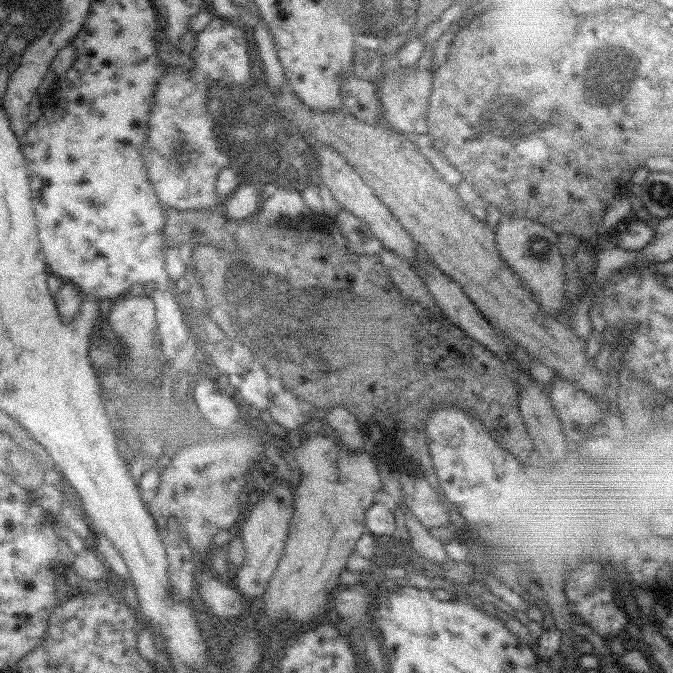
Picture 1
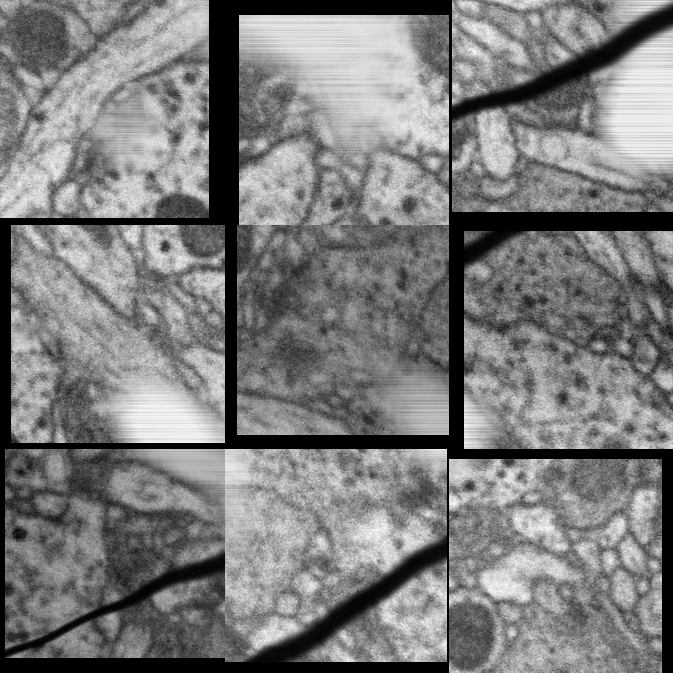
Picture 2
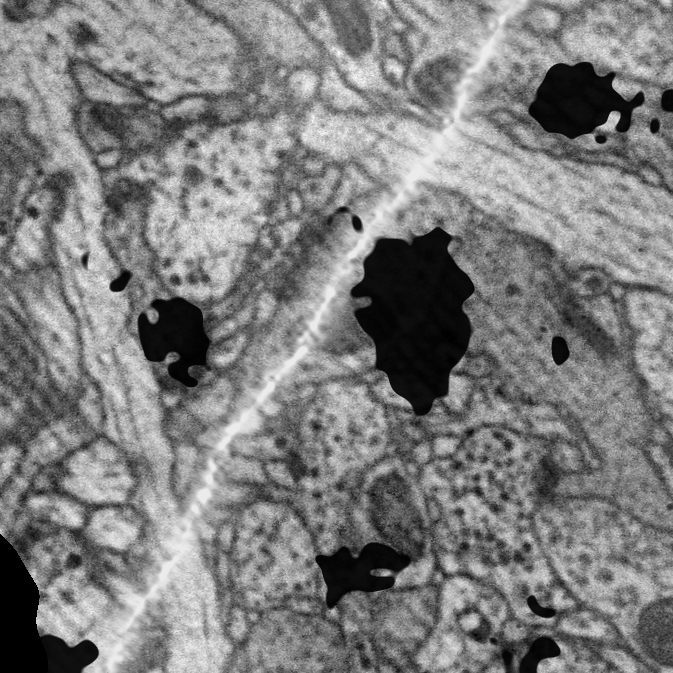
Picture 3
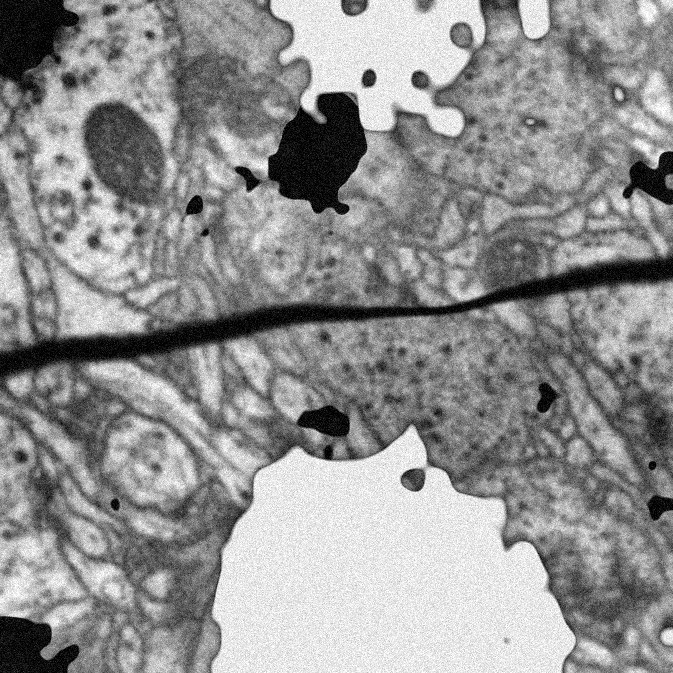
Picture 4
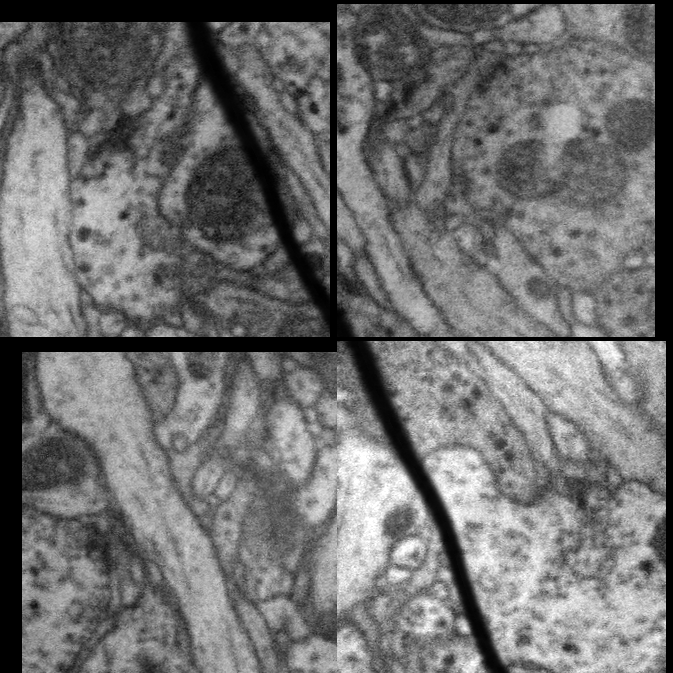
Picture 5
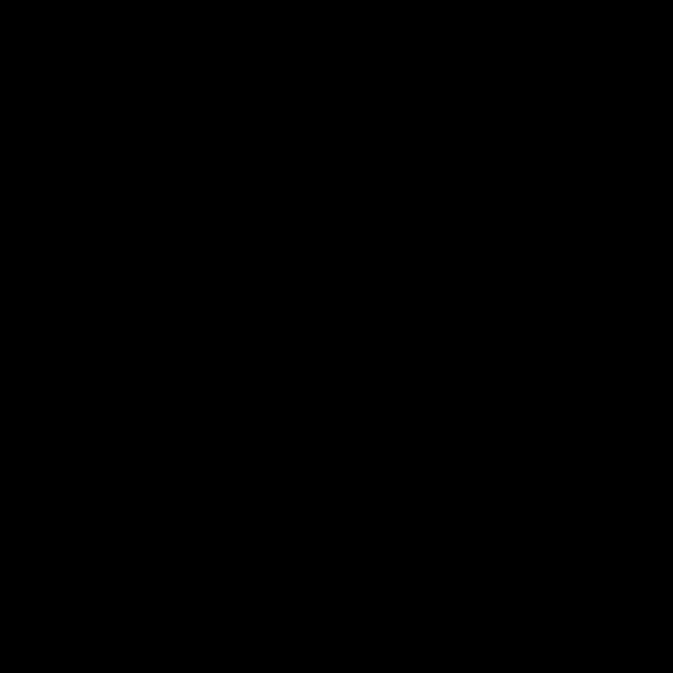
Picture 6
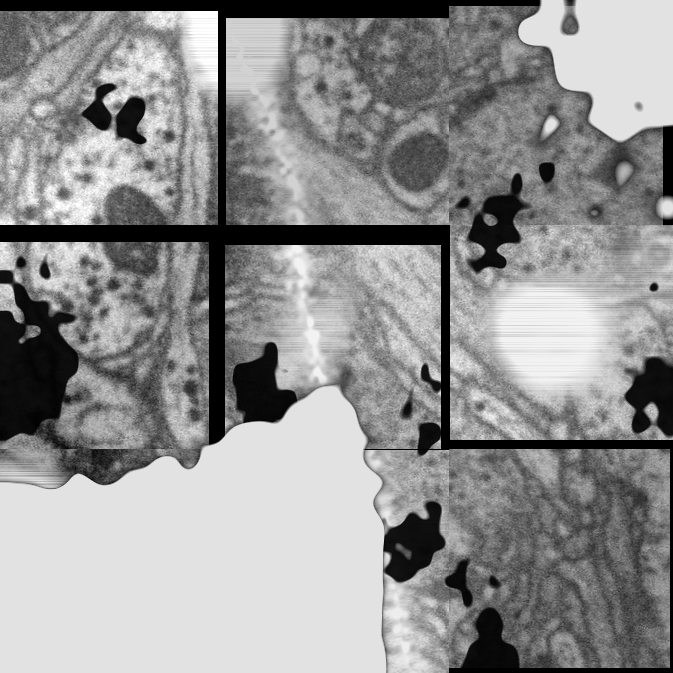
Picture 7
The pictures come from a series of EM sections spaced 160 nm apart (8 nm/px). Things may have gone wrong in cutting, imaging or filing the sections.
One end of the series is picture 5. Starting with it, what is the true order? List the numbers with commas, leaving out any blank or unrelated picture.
5, 1, 7, 4, 2, 3

